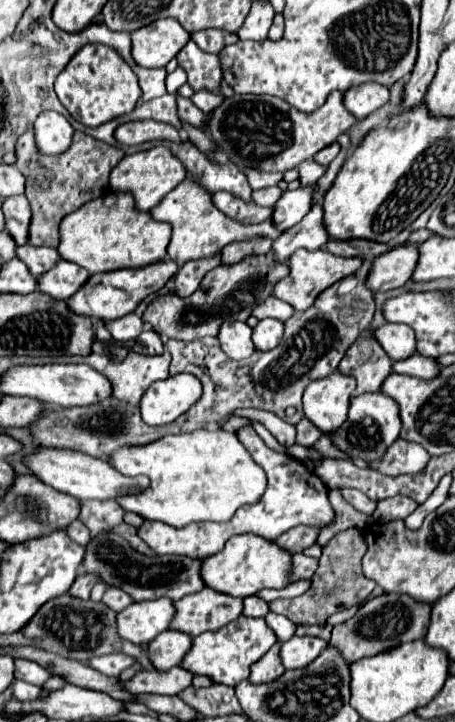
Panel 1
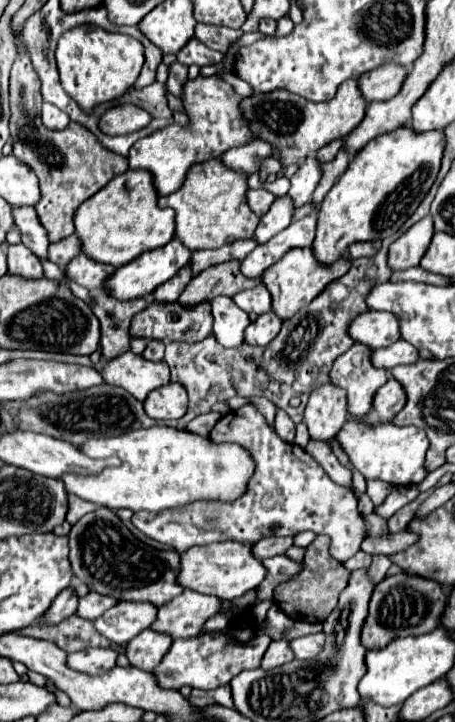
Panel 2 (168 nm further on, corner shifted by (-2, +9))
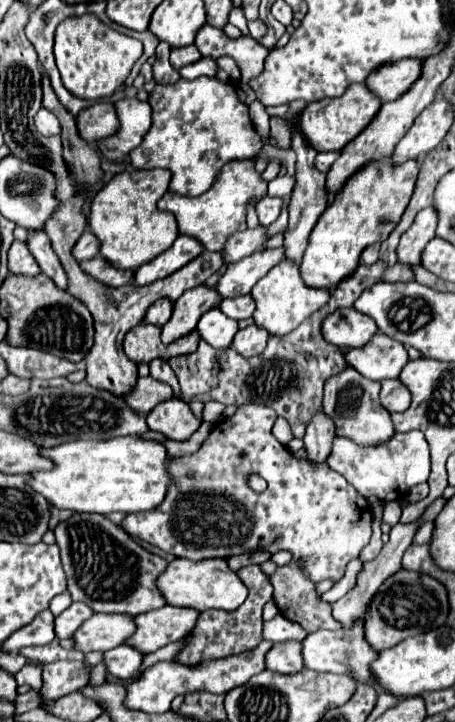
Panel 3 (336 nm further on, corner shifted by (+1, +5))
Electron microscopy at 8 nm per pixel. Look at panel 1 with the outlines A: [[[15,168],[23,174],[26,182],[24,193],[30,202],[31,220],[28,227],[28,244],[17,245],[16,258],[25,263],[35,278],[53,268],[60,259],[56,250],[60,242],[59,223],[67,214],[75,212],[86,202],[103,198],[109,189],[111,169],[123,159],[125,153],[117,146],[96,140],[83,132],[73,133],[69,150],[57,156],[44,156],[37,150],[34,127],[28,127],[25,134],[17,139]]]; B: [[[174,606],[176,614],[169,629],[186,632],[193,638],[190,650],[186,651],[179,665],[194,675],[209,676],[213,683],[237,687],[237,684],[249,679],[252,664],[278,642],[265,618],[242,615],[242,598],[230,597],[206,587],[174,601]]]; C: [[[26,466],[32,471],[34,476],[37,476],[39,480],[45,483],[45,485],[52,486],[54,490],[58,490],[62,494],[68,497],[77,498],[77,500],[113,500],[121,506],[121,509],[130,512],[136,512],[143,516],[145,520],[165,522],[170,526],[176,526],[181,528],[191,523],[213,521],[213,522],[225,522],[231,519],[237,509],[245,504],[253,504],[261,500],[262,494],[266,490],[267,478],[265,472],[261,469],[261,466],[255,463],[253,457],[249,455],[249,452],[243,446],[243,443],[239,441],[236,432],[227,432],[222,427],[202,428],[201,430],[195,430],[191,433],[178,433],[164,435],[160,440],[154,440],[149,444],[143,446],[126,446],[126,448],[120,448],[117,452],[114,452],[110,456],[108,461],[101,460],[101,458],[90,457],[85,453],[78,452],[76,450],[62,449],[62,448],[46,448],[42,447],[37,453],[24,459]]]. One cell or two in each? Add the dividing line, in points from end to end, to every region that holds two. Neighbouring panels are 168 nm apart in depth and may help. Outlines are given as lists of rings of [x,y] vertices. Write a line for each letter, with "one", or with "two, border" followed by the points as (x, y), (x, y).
A: two, border (28, 244), (46, 245), (55, 248)
B: two, border (241, 615), (215, 631), (205, 631), (193, 638)
C: two, border (107, 461), (125, 475), (144, 474), (149, 479), (144, 490), (125, 494), (115, 500)

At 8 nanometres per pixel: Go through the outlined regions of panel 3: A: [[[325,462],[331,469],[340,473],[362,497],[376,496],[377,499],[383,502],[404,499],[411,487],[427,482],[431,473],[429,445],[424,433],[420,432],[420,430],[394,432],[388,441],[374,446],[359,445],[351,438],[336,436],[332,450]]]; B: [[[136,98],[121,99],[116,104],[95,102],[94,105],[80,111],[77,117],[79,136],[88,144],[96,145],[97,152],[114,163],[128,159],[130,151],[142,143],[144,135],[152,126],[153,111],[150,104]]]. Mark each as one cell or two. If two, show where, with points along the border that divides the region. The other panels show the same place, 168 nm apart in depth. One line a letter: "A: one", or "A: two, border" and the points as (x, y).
A: one
B: two, border (114, 104), (115, 113), (119, 118), (119, 128), (112, 134), (99, 140), (96, 144)

